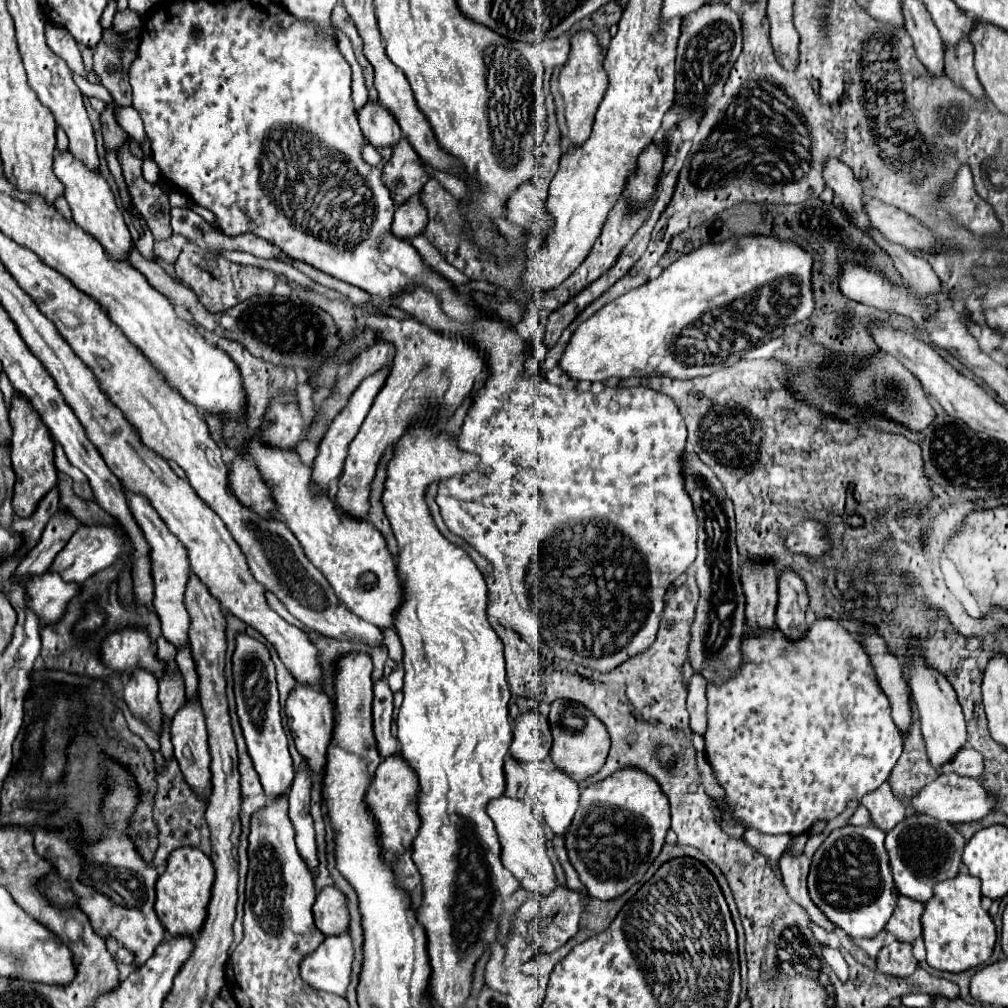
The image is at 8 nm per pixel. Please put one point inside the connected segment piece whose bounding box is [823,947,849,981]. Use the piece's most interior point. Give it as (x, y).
(832, 956)

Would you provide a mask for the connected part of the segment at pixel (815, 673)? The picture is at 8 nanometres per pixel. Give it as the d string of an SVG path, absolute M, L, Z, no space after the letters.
M833 619L815 621L809 627L809 633L805 635L805 639L801 639L799 643L795 643L791 639L785 639L779 631L765 631L761 637L755 637L755 635L747 633L745 639L743 639L743 649L745 649L743 667L721 687L715 687L713 683L707 685L709 727L707 727L707 733L705 733L705 753L707 753L709 765L715 771L715 777L719 781L719 785L727 791L727 803L729 803L733 815L739 817L745 827L755 827L757 831L769 833L769 835L781 835L781 833L803 835L817 821L831 821L833 817L843 813L843 809L847 807L849 801L859 801L863 795L875 791L881 783L885 783L891 769L895 767L897 759L901 757L903 737L901 737L901 731L893 723L889 699L877 683L875 669L871 665L871 659L869 659L867 651L863 649L863 645L859 641L855 641L841 627L839 621L833 621Z

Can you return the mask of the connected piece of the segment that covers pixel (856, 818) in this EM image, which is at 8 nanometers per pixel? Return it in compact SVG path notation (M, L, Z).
M859 805L857 807L857 811L851 815L851 819L849 819L849 825L861 825L861 827L869 827L871 825L871 817L869 817L869 811L863 807L863 805Z

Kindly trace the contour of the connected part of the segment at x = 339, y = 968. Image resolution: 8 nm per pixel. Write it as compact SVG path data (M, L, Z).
M349 935L327 937L301 963L301 977L315 989L345 997L351 983L353 941Z

